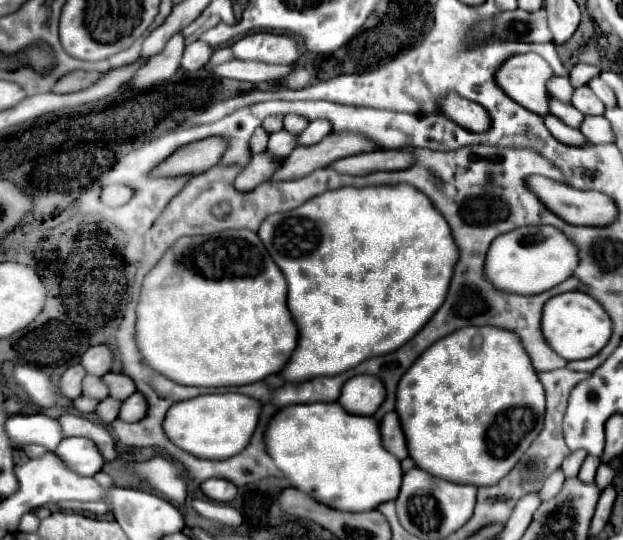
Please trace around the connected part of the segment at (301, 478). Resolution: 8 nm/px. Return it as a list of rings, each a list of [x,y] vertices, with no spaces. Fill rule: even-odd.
[[[337,402],[283,406],[271,416],[263,442],[291,488],[335,510],[373,510],[399,494],[403,470],[399,460],[381,446],[379,422],[369,416],[353,416]]]

